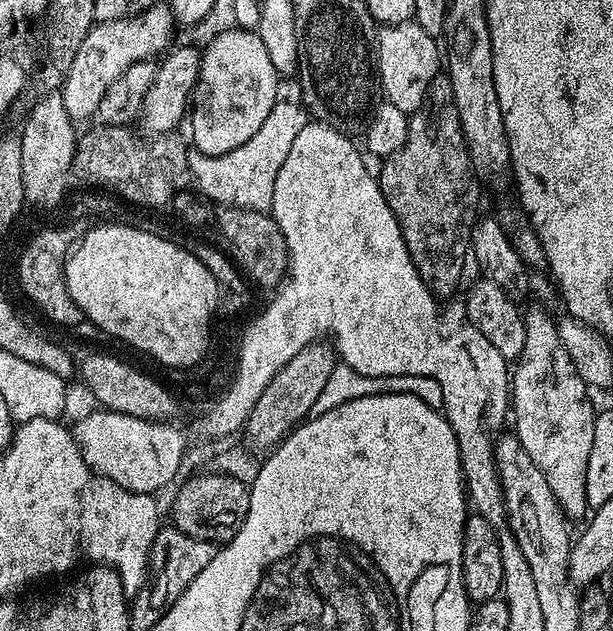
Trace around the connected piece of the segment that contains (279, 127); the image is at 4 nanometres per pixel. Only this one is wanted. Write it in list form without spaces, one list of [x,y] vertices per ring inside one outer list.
[[[278,101],[267,121],[259,125],[259,133],[255,133],[251,141],[243,141],[239,149],[222,155],[190,154],[189,165],[197,191],[221,207],[268,212],[275,197],[275,177],[279,169],[283,169],[283,161],[287,161],[287,153],[291,153],[291,145],[306,122],[307,112],[300,102]]]

